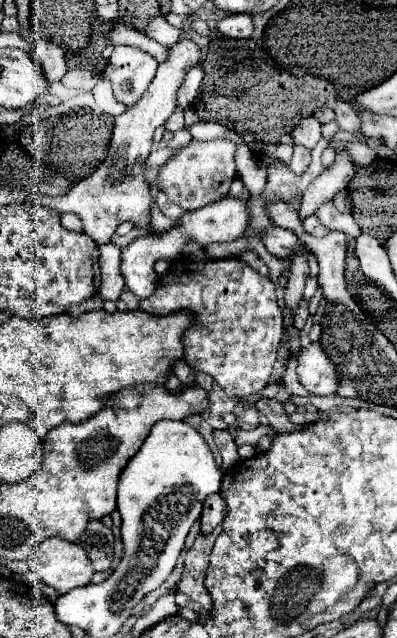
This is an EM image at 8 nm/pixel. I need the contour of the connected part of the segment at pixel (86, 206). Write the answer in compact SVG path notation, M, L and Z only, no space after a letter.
M180 40L176 46L170 48L168 60L158 66L156 78L152 80L148 92L144 98L136 104L130 106L124 114L116 118L114 124L114 134L112 134L112 144L108 150L106 160L100 164L100 168L78 182L68 194L62 198L56 196L42 196L36 202L44 204L48 208L54 208L58 212L74 212L82 218L84 230L88 236L98 244L108 244L112 238L112 232L122 224L122 222L132 222L136 228L146 228L154 232L152 220L150 220L150 208L152 208L152 184L146 182L144 178L144 164L148 154L152 152L152 134L158 126L162 126L170 114L176 108L176 92L180 84L186 78L186 72L200 62L200 50L194 42L190 40Z

